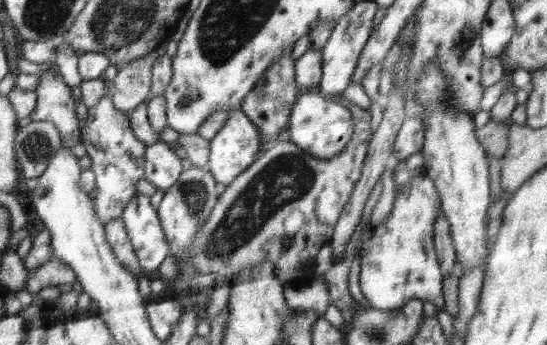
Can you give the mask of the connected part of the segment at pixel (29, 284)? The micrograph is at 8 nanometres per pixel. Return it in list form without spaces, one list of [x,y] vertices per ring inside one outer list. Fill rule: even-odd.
[[[51,258],[28,274],[24,289],[35,296],[42,288],[71,283],[76,280],[75,271],[64,262]]]

